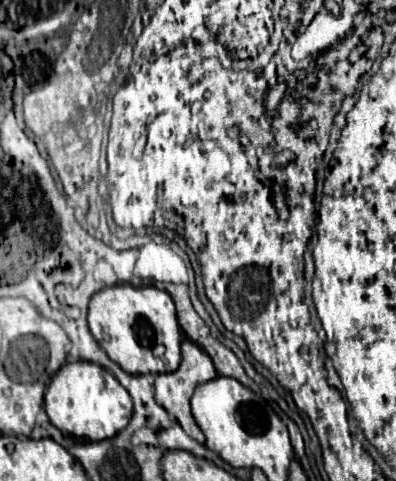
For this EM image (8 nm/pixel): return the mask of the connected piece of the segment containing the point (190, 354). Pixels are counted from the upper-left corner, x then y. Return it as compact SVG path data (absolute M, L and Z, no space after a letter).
M185 340L181 344L181 352L183 352L183 360L181 360L181 366L179 370L171 372L171 374L159 374L155 378L155 400L181 424L181 428L193 438L197 440L199 444L205 444L205 436L203 432L199 430L199 426L195 424L193 420L193 414L191 414L191 396L195 392L195 388L203 382L209 382L209 380L215 380L217 378L217 372L215 372L215 366L211 362L211 358L199 348L195 346L193 342Z

